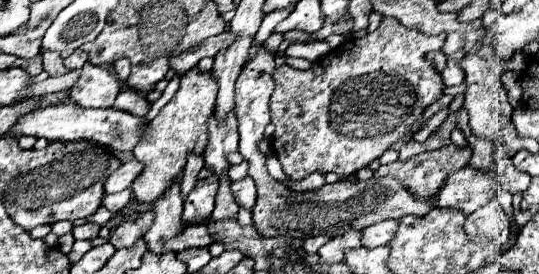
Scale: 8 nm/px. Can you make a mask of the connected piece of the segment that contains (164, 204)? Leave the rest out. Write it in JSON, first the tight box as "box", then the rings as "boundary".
{"box":[143,177,183,253],"boundary":[[[181,177],[175,179],[165,195],[161,195],[159,201],[153,203],[153,225],[151,229],[143,235],[147,247],[155,253],[165,253],[163,251],[163,241],[175,237],[183,229],[181,213],[183,213],[183,197],[181,197]]]}

